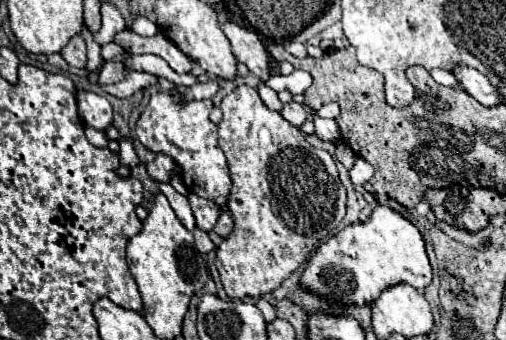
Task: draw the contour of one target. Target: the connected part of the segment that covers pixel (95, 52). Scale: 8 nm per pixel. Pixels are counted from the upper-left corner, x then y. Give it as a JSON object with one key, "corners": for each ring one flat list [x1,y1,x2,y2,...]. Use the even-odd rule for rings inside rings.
{"corners":[[84,25,82,29,82,35,86,39,86,45,88,45,88,65,86,65,86,71,100,71,102,65,104,65,104,59,100,55,100,45,94,41,94,33,88,29,88,25]]}

